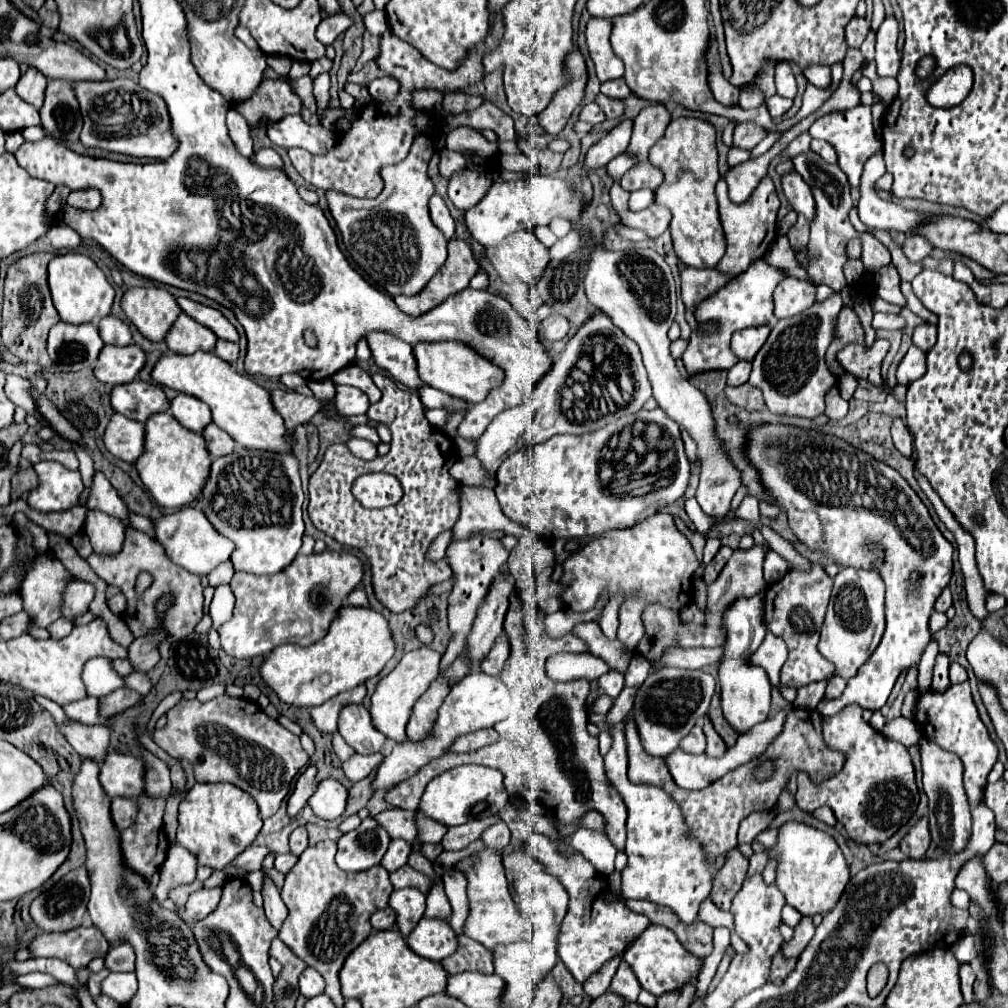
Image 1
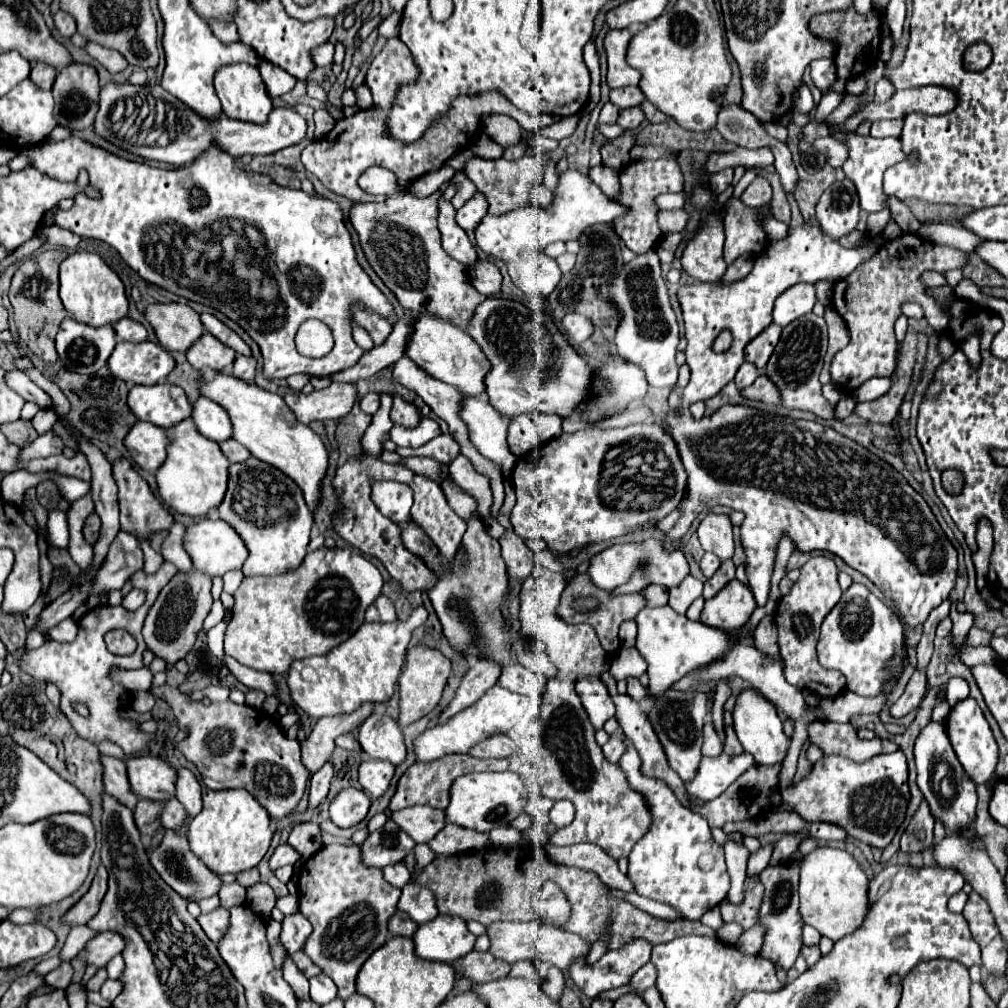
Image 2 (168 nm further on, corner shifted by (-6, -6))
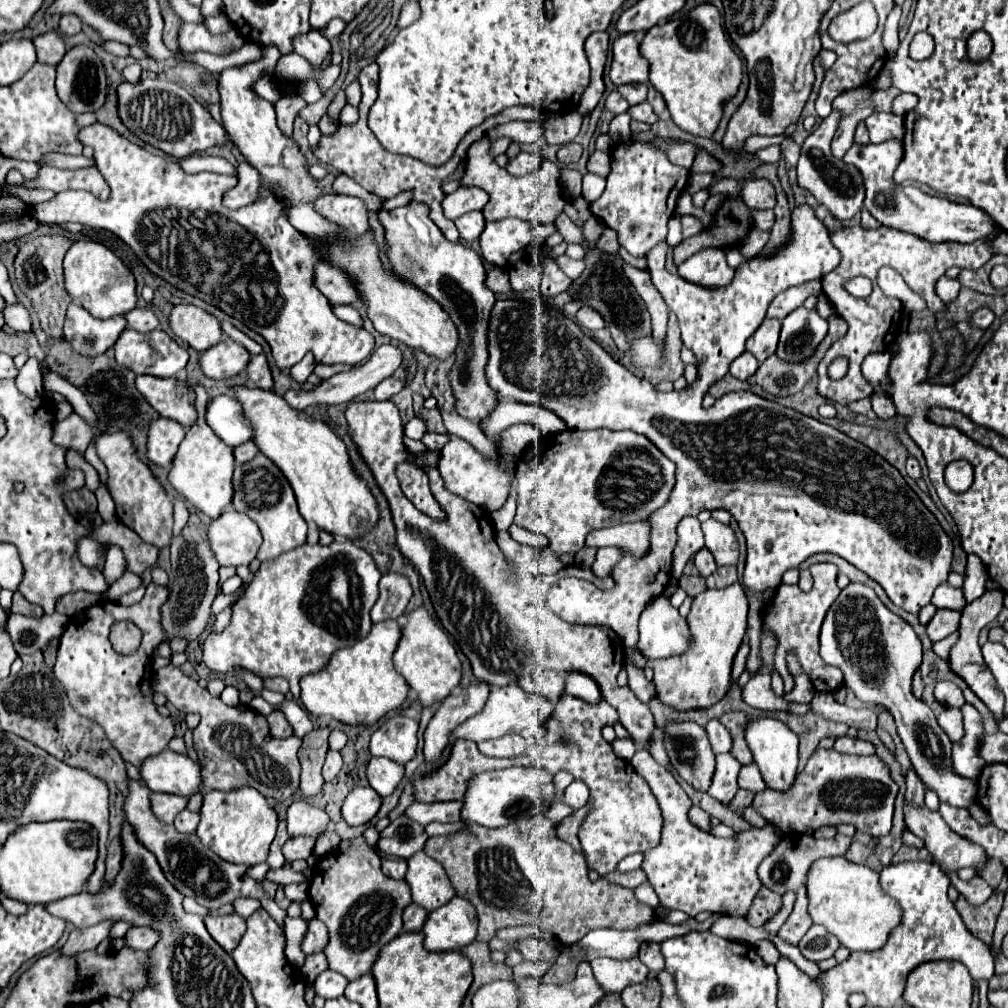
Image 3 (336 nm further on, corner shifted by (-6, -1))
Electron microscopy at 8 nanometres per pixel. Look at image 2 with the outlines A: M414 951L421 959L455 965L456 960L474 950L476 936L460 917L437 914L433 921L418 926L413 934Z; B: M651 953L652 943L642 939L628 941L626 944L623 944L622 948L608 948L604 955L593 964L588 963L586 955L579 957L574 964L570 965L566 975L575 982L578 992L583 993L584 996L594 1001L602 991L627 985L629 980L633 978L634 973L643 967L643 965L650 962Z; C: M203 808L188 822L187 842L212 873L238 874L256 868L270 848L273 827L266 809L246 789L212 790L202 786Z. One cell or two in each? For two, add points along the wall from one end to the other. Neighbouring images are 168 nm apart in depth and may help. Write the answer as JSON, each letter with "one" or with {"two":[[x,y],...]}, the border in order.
{"A":"one","B":"one","C":"one"}

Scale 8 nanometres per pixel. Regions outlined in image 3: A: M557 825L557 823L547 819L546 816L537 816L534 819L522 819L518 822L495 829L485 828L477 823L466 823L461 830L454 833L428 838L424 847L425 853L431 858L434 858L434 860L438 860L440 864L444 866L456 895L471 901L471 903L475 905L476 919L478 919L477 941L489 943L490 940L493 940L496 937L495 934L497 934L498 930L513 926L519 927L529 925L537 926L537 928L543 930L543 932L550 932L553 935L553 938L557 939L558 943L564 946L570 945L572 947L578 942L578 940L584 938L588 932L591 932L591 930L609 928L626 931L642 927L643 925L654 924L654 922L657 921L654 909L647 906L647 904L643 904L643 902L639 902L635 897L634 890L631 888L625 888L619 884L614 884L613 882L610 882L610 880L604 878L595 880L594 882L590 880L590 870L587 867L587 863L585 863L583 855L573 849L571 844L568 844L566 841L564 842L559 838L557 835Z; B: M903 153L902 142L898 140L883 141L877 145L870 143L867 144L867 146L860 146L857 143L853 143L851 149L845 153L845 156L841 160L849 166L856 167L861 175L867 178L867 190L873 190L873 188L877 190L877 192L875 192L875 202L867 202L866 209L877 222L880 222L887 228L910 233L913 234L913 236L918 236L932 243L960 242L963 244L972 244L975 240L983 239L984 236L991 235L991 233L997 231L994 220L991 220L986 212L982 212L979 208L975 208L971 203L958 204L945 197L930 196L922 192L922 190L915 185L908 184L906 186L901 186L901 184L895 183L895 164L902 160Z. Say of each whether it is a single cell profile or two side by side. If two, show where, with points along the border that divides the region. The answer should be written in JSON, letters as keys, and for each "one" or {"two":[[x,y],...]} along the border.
{"A":"one","B":"one"}

